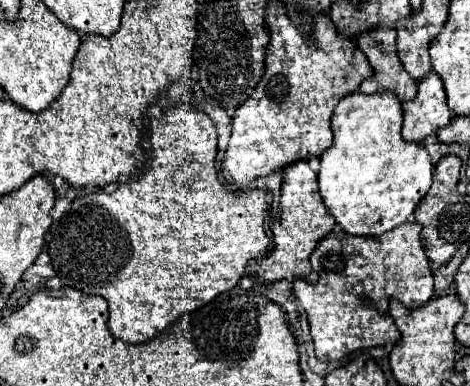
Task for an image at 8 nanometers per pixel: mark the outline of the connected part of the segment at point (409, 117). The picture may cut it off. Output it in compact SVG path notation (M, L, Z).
M433 70L419 80L417 96L403 102L403 116L403 138L409 142L423 142L429 134L435 134L437 128L449 124L453 114L449 114L447 108L443 82Z

